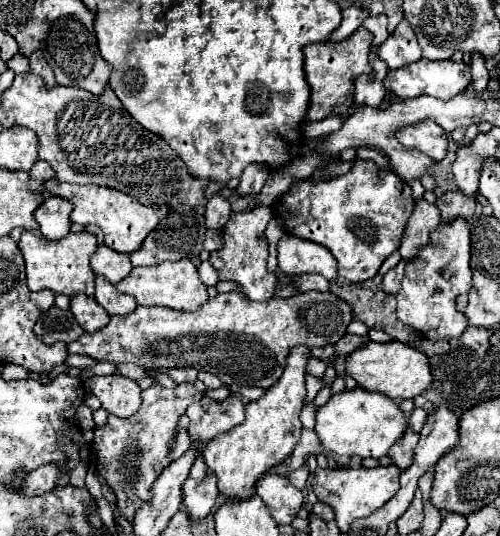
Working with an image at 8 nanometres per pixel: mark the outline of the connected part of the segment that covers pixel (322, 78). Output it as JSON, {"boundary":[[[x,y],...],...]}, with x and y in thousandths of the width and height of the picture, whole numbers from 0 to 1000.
{"boundary":[[[722,49],[702,63],[702,71],[686,78],[646,78],[646,82],[618,82],[610,90],[610,138],[614,153],[622,160],[622,201],[614,209],[618,228],[646,224],[662,213],[690,216],[698,201],[694,181],[706,190],[706,153],[710,142],[718,138],[738,138],[742,134],[742,116],[738,116],[738,90],[742,90],[746,63]]]}

